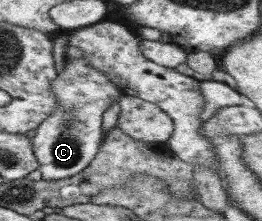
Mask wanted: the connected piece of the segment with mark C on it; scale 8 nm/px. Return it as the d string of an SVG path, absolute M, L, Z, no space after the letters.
M84 56L65 60L64 68L51 84L51 90L53 90L57 107L42 121L31 143L33 154L40 164L38 169L42 173L42 179L55 181L77 175L90 165L102 145L102 114L117 102L122 94L121 90L116 88L103 72L94 68L91 61Z

